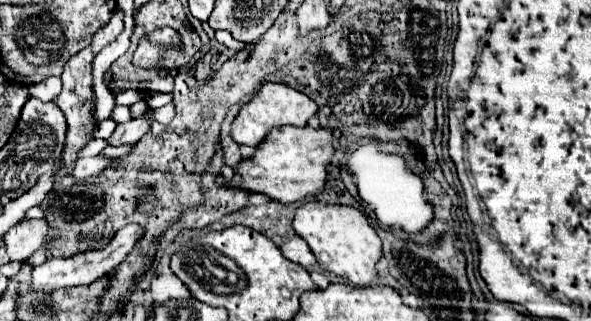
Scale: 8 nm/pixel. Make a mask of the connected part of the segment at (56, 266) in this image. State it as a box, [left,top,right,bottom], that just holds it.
[33,223,145,291]

